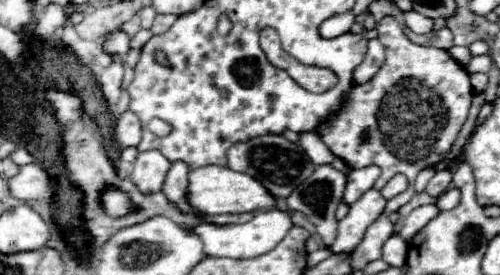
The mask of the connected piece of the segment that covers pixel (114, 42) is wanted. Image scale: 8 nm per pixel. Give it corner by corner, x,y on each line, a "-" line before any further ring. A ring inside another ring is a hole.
112,32
108,34
108,42
104,44
106,50
116,50
116,54
126,56
130,52
130,38
124,32

